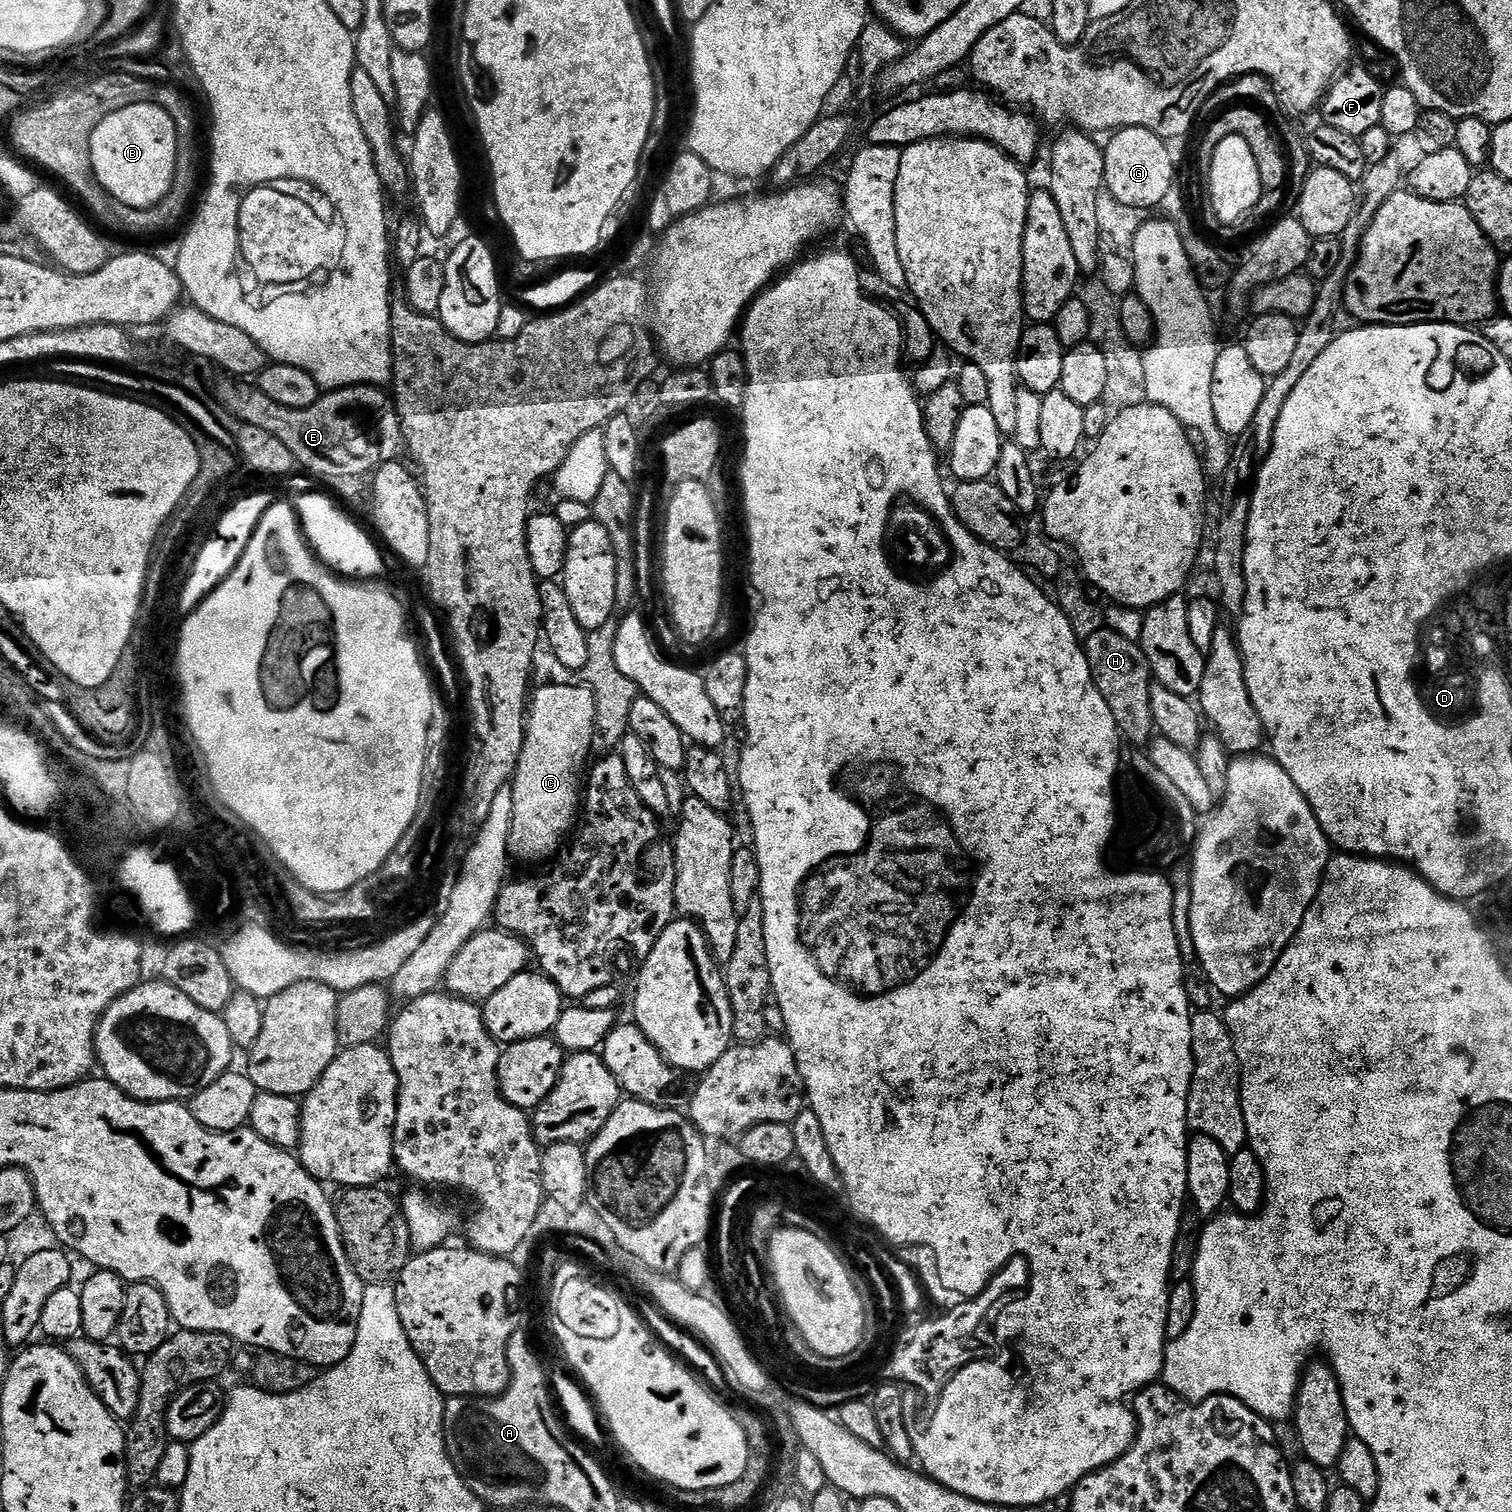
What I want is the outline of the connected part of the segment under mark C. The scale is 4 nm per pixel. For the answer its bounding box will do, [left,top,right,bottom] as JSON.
[508,684,598,864]

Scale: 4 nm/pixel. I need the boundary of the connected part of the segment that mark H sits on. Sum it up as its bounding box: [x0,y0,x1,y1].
[1083,626,1156,746]

